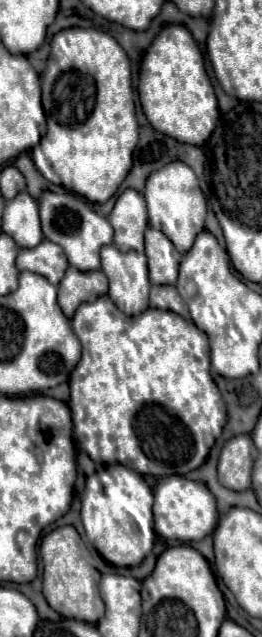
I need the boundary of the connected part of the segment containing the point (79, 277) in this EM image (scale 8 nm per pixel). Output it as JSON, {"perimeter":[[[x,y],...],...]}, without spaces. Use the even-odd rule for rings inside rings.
{"perimeter":[[[69,267],[65,271],[63,281],[59,283],[59,307],[63,309],[65,317],[73,317],[75,309],[85,301],[95,301],[97,297],[107,293],[107,277],[103,271],[77,271]]]}

